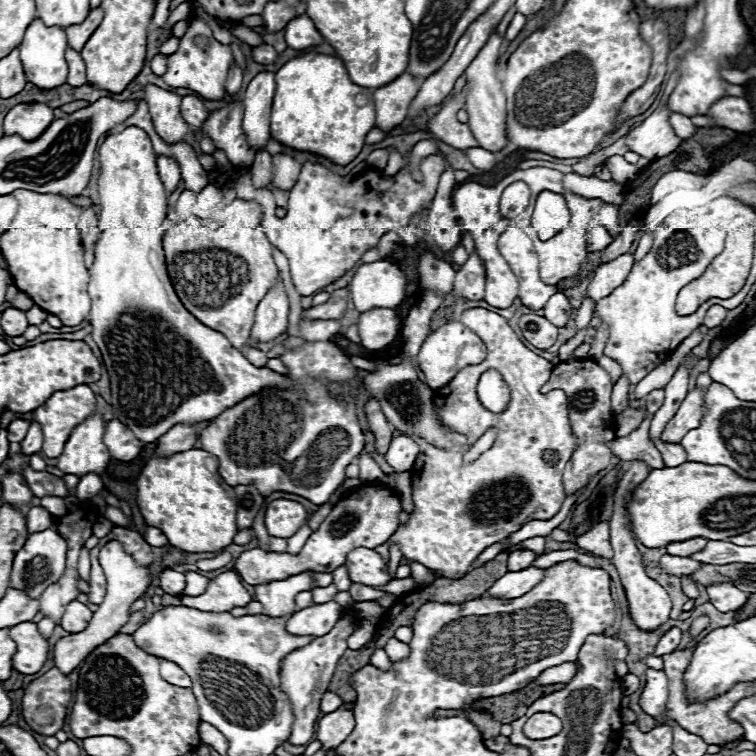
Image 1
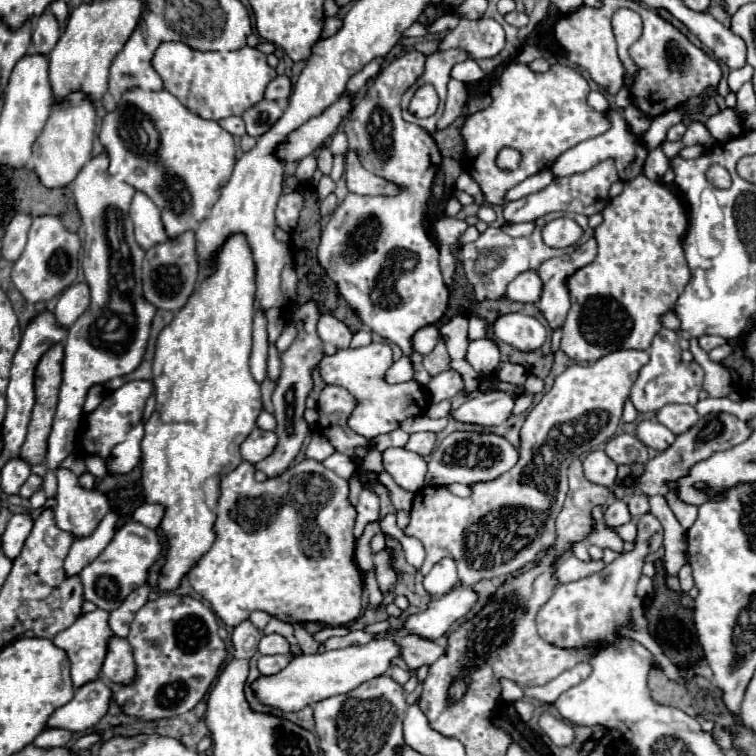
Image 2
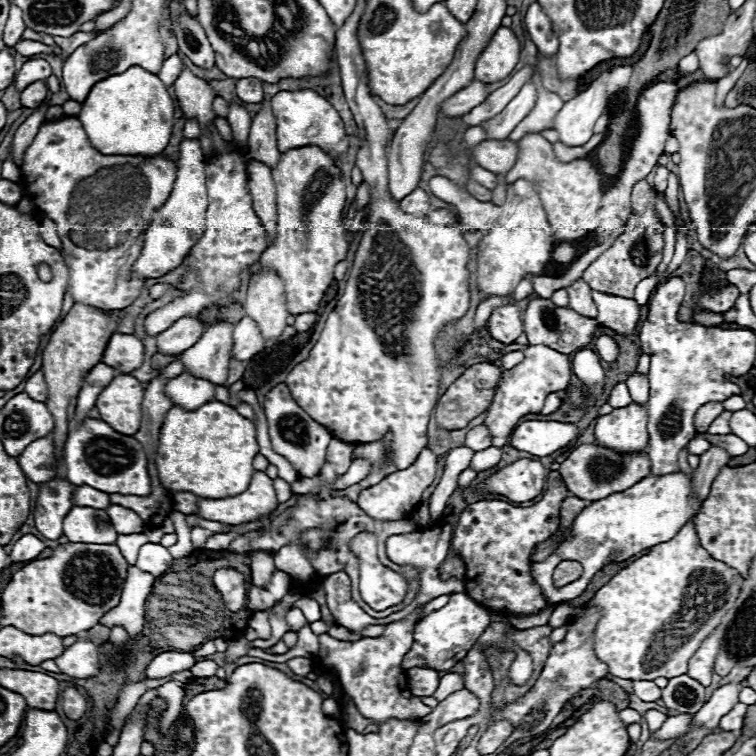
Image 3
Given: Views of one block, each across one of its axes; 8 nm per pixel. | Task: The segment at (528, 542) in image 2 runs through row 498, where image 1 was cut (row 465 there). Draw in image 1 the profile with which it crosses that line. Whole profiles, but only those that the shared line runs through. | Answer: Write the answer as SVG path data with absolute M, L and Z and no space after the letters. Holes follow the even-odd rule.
M472 308L472 310L462 312L460 322L462 322L466 328L470 328L476 336L480 336L480 340L486 344L486 358L484 358L480 364L474 364L474 366L466 366L466 368L462 368L462 370L460 370L460 372L458 372L458 374L456 374L446 386L434 390L434 408L436 408L436 412L438 412L438 420L442 420L442 424L446 424L446 428L450 428L452 432L468 434L468 442L462 446L462 450L458 450L458 448L438 448L438 446L432 446L430 442L426 442L426 440L422 440L422 438L418 438L418 436L412 436L412 440L416 440L418 446L420 446L418 458L416 458L414 468L412 468L414 510L412 510L412 514L408 516L408 522L406 522L406 524L400 524L398 530L388 538L388 546L392 546L392 544L398 544L398 546L400 546L400 552L402 552L402 558L406 560L406 564L420 562L420 564L424 564L426 568L440 572L442 578L452 578L452 580L454 580L454 578L462 578L462 576L466 576L466 574L468 574L468 568L474 564L474 560L476 560L476 558L478 558L478 556L480 556L490 544L494 544L494 542L498 542L498 540L502 540L502 538L508 538L510 534L514 534L516 530L520 530L520 528L522 528L526 522L530 522L530 520L548 520L548 518L552 518L552 516L560 510L562 500L566 498L566 492L562 490L562 454L560 454L560 452L552 452L552 454L546 456L546 444L562 444L562 436L574 436L572 430L570 430L570 422L568 422L566 394L562 394L562 392L558 392L558 394L542 394L542 392L540 392L540 386L550 378L550 372L552 372L554 364L548 362L548 360L544 360L544 358L540 358L540 356L536 356L534 352L530 352L530 350L522 344L522 340L516 336L516 332L508 326L506 318L502 318L502 316L494 314L494 312L488 312L488 310L484 310L484 308ZM486 370L498 370L500 376L502 376L502 380L504 380L504 382L508 384L508 388L510 388L510 402L508 402L506 410L500 412L500 414L494 414L494 412L490 412L488 408L484 408L482 402L480 402L478 396L476 396L476 384L478 384L480 376L482 376ZM490 428L496 428L496 440L494 440L492 448L486 450L486 452L482 452L474 462L464 464L464 462L462 462L464 454L466 454L466 452L470 450L470 446L472 446L472 444L474 444L474 442L476 442L486 430L490 430Z

